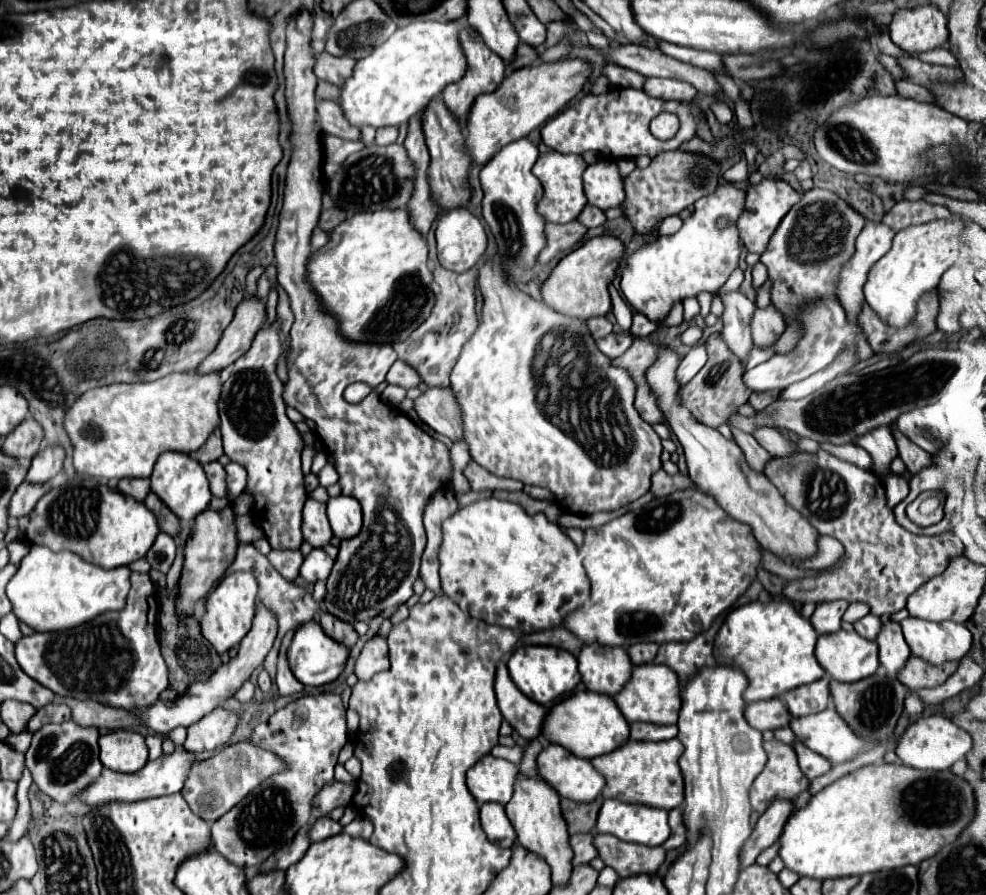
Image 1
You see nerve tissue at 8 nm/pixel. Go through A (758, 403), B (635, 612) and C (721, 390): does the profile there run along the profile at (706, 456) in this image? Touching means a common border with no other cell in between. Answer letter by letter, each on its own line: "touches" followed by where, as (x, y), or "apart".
A: apart
B: touches (732, 517)
C: touches (691, 414)

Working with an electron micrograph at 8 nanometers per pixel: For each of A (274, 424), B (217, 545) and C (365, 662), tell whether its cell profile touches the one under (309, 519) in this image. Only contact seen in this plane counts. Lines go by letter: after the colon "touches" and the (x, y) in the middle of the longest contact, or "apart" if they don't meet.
A: touches (302, 519)
B: apart
C: apart

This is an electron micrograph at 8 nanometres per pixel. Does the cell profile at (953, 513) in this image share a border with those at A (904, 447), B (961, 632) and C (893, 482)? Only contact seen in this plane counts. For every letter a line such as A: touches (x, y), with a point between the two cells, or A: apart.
A: touches (925, 467)
B: apart
C: touches (905, 496)

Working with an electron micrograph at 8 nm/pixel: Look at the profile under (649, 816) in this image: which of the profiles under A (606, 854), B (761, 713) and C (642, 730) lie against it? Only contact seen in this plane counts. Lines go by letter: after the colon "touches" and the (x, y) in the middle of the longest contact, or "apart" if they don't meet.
A: touches (626, 841)
B: apart
C: apart

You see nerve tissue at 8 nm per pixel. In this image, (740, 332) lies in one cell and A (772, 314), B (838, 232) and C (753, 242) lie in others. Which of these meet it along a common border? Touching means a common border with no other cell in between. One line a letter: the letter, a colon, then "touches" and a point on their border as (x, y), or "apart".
A: touches (750, 329)
B: touches (747, 354)
C: apart

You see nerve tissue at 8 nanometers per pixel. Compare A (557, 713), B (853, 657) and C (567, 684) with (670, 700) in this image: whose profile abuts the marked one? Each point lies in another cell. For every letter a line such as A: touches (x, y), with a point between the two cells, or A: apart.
A: touches (620, 710)
B: apart
C: apart

